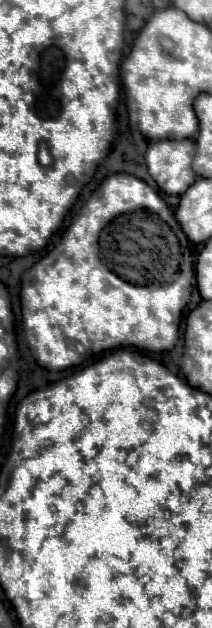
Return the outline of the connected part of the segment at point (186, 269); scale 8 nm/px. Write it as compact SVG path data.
M111 174L93 192L79 216L65 230L59 246L33 264L21 278L23 332L39 366L65 370L105 350L137 346L149 352L171 350L179 338L179 322L191 296L193 254L185 232L165 200L141 178Z

